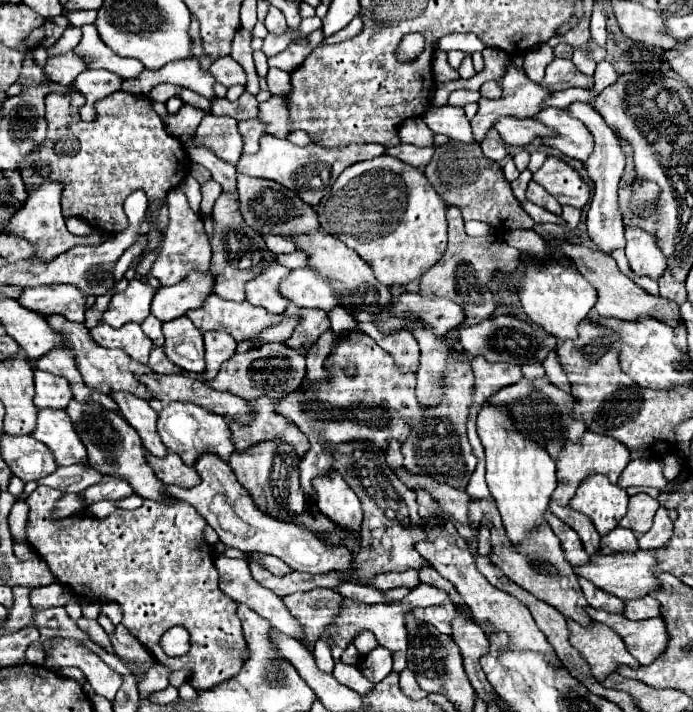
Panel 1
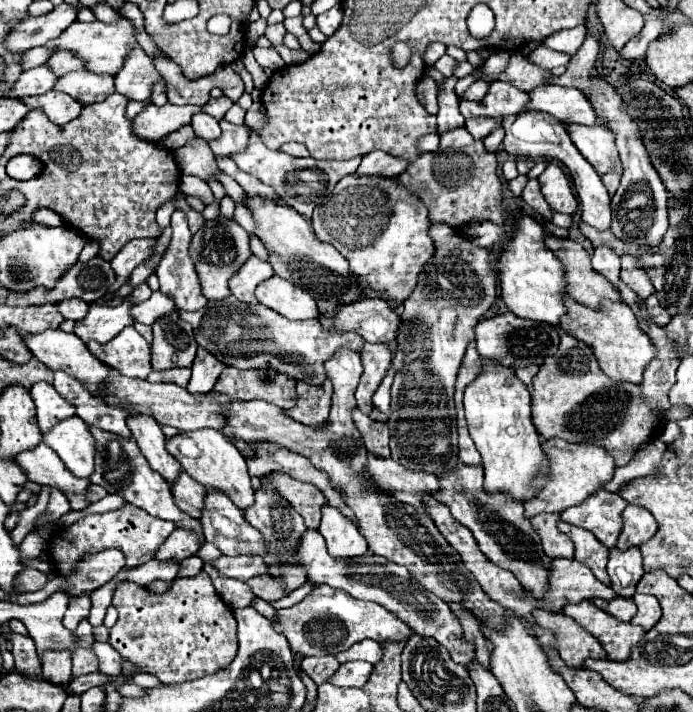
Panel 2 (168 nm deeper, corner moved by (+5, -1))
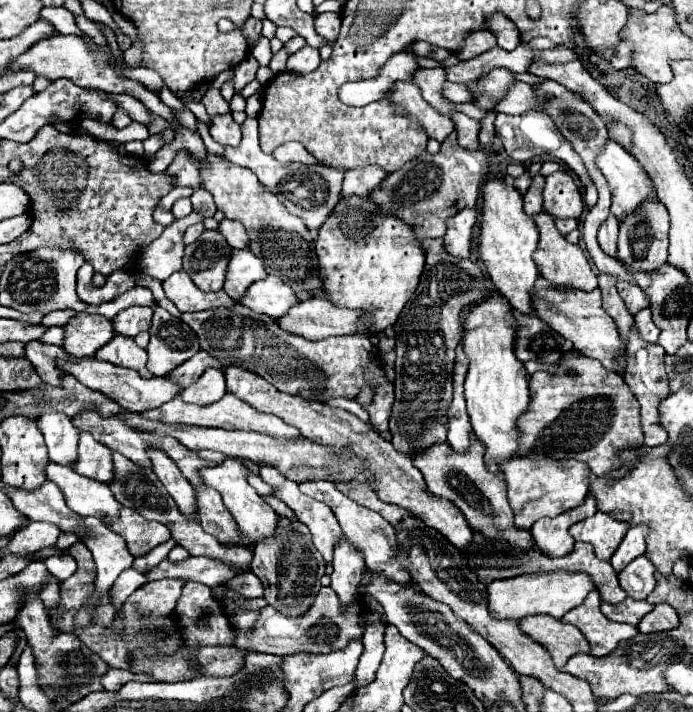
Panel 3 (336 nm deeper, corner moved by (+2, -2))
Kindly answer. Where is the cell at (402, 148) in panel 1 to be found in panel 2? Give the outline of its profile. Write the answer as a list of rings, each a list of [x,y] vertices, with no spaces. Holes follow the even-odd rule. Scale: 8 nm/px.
[[[372,151],[362,157],[362,163],[356,171],[356,175],[386,175],[386,177],[398,177],[406,169],[408,161],[392,157],[382,151]]]

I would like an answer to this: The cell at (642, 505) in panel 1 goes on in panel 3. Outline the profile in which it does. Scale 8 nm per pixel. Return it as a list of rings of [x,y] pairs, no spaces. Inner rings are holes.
[[[637,524],[631,526],[623,538],[623,542],[619,544],[617,552],[611,556],[611,566],[619,572],[621,568],[625,568],[633,558],[645,554],[645,546],[647,546],[647,534],[649,534],[649,524]]]

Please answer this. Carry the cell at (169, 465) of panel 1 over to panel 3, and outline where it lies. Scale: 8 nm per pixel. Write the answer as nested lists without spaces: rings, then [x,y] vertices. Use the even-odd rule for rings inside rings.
[[[193,486],[197,498],[197,518],[205,532],[219,538],[221,544],[229,546],[229,538],[237,542],[237,524],[231,512],[225,508],[221,494],[209,486]]]

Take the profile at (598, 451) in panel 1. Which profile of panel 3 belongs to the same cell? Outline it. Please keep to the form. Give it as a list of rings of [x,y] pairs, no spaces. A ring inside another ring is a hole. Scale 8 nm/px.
[[[517,456],[505,466],[501,466],[507,482],[509,502],[515,512],[517,528],[531,528],[543,516],[559,516],[575,506],[581,506],[589,492],[589,466],[573,458],[573,466],[567,466],[563,460],[539,458],[539,456]]]

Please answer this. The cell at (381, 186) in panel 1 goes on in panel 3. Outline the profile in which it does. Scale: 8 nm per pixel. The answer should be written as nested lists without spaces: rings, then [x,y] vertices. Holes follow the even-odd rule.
[[[341,198],[319,228],[315,250],[329,300],[337,306],[369,310],[377,332],[395,324],[425,266],[425,252],[413,228],[393,214],[383,214],[373,198]]]

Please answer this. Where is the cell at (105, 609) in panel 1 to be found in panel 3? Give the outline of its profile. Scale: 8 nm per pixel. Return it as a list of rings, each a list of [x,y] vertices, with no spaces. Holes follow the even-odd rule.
[[[133,568],[124,570],[113,584],[110,594],[112,597],[115,610],[118,611],[125,600],[135,591],[138,587],[147,583],[148,579],[145,574],[137,572]]]

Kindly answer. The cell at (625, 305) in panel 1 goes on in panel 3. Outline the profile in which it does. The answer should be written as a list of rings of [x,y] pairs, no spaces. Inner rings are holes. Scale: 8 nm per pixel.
[[[543,212],[541,216],[535,218],[535,224],[537,224],[539,234],[541,234],[541,238],[539,238],[539,248],[537,248],[535,258],[537,258],[537,264],[541,266],[543,278],[549,280],[549,282],[553,282],[555,286],[573,286],[573,288],[587,290],[587,292],[599,288],[597,276],[595,276],[595,272],[591,270],[591,264],[589,264],[585,252],[583,252],[579,246],[569,244],[569,242],[559,234],[559,230],[555,228],[555,220],[553,220],[549,214]]]

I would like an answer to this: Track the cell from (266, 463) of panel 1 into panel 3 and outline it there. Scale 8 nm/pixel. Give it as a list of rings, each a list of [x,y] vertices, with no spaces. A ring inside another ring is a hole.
[[[279,516],[275,534],[263,538],[253,548],[251,572],[257,574],[261,582],[265,582],[265,600],[269,602],[269,606],[273,606],[283,614],[297,616],[309,608],[309,602],[313,602],[317,590],[321,588],[321,578],[325,574],[325,560],[315,548],[309,528],[303,522]]]

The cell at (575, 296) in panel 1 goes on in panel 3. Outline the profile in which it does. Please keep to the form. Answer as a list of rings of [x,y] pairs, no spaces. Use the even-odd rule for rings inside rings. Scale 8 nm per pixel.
[[[491,180],[483,186],[483,210],[481,210],[481,236],[479,236],[479,254],[485,262],[489,278],[493,280],[495,288],[505,296],[511,308],[533,314],[533,286],[541,276],[539,266],[533,260],[533,254],[539,244],[539,230],[535,220],[529,218],[523,210],[523,196],[513,188],[507,186],[503,180]]]

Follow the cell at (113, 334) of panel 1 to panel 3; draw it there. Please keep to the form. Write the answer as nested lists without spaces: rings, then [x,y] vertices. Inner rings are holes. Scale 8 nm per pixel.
[[[117,334],[109,344],[105,344],[101,350],[97,350],[95,358],[103,360],[103,362],[111,362],[115,366],[125,366],[125,368],[137,370],[141,378],[153,376],[153,374],[149,374],[149,370],[145,366],[147,364],[147,350],[139,348],[135,344],[135,340],[129,336]]]

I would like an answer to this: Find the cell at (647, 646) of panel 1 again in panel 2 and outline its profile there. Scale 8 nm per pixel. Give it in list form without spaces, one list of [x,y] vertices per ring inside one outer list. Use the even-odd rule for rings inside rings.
[[[590,599],[576,605],[566,605],[562,613],[572,617],[578,625],[582,625],[588,633],[592,633],[604,647],[610,661],[626,661],[630,649],[646,633],[638,625],[616,621],[612,615],[598,609]]]

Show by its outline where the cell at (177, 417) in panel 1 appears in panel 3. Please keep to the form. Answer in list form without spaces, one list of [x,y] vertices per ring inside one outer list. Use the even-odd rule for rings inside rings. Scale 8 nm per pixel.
[[[225,458],[223,462],[219,462],[217,466],[205,466],[199,470],[203,482],[211,488],[215,488],[221,496],[225,506],[229,508],[229,512],[233,514],[233,520],[237,522],[239,530],[243,534],[249,534],[249,540],[255,544],[257,538],[265,538],[265,534],[273,534],[275,526],[277,526],[277,514],[273,512],[273,508],[269,504],[263,502],[263,498],[249,486],[247,482],[247,474],[249,468],[239,460],[239,458]]]

